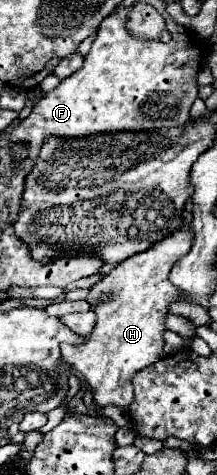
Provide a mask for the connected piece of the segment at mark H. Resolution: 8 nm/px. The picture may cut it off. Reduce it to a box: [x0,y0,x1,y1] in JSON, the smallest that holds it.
[61,224,193,408]

